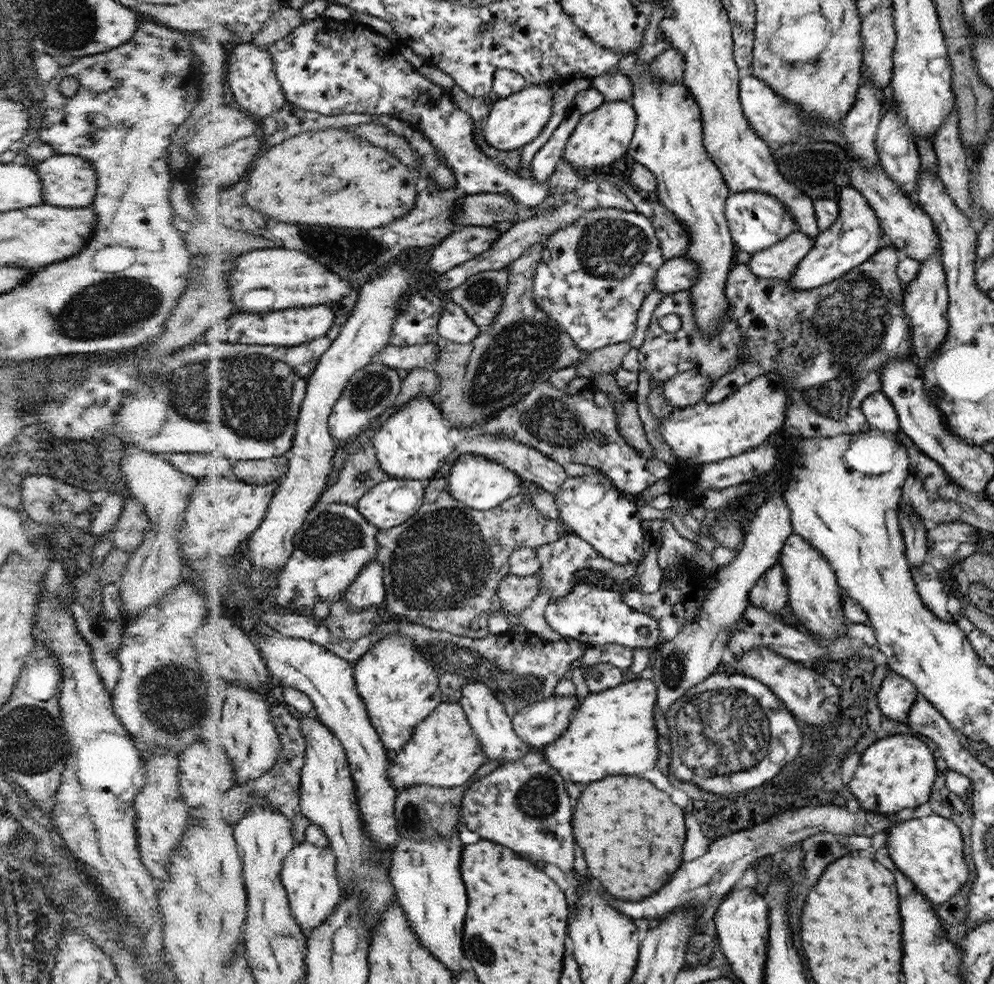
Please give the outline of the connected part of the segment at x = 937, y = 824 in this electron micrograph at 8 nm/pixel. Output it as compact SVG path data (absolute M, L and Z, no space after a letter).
M922 812L890 828L886 848L898 870L932 904L945 903L956 895L968 878L961 831L953 820L932 812Z

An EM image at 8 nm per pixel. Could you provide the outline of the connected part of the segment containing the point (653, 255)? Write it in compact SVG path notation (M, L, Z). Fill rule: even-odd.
M596 208L580 215L574 223L552 233L546 239L542 259L534 279L534 300L564 332L577 342L578 348L590 353L632 338L638 325L638 311L654 288L654 277L664 263L660 238L649 217L642 213L616 208Z

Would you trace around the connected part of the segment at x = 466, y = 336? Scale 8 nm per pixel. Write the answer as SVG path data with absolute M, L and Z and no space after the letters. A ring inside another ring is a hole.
M453 300L444 308L440 321L440 332L445 341L468 344L477 338L480 329L465 309Z

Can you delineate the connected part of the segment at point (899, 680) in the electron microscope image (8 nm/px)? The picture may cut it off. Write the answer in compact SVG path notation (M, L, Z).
M889 672L878 690L877 703L884 716L906 723L910 708L919 695L909 680Z

